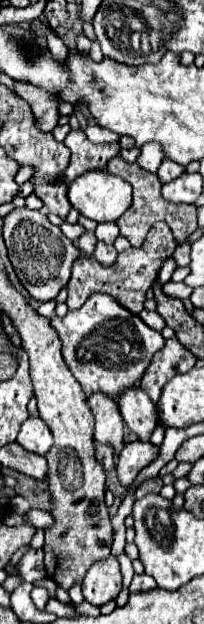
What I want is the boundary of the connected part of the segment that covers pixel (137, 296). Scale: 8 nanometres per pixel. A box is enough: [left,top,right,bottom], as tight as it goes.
[66,222,176,314]

